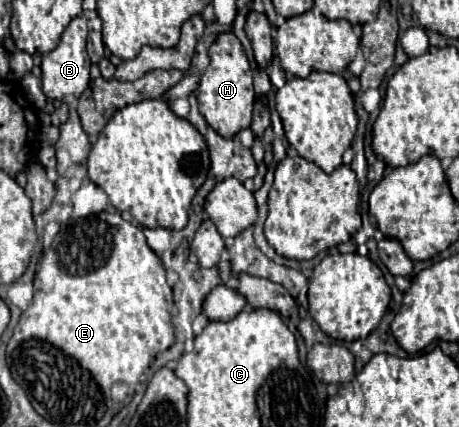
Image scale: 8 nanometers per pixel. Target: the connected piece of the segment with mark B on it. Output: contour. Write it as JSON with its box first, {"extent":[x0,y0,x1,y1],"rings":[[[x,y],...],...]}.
{"extent":[40,16,90,104],"rings":[[[78,16],[66,26],[66,30],[60,38],[60,44],[42,58],[40,68],[42,68],[42,88],[44,88],[46,98],[72,104],[88,88],[88,84],[90,84],[90,58],[86,54],[86,38],[88,38],[86,18]]]}

